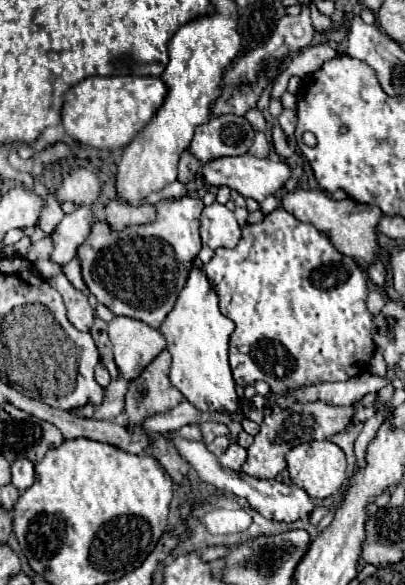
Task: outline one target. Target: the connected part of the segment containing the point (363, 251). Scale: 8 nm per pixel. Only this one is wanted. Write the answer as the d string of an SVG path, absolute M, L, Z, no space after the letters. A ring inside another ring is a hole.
M295 189L293 193L285 193L279 195L281 205L285 211L291 211L297 219L303 219L311 225L315 225L319 231L325 231L331 239L331 243L335 243L335 247L339 251L343 251L343 255L351 255L355 261L367 265L367 277L371 279L373 285L377 287L385 287L385 267L383 263L377 261L377 235L375 235L375 227L381 219L381 209L375 205L359 205L353 203L351 199L331 199L321 191L311 191L311 189Z

